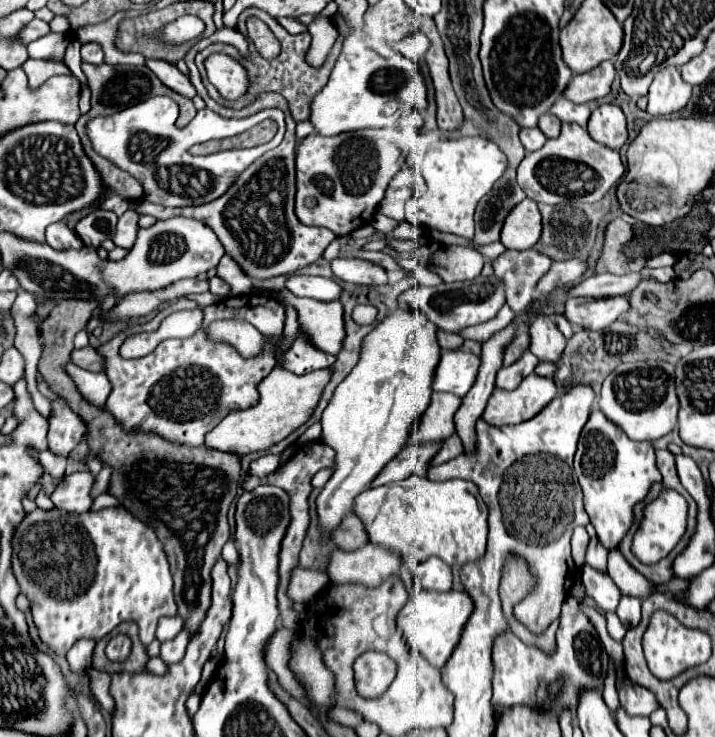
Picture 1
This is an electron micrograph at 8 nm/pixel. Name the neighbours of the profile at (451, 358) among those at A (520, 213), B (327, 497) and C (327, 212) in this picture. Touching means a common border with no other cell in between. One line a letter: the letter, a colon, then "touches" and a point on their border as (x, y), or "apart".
A: apart
B: touches (435, 371)
C: apart

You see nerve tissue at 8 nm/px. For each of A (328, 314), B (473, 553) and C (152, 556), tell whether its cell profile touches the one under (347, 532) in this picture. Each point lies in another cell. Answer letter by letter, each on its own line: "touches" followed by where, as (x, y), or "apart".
A: apart
B: touches (363, 525)
C: apart

